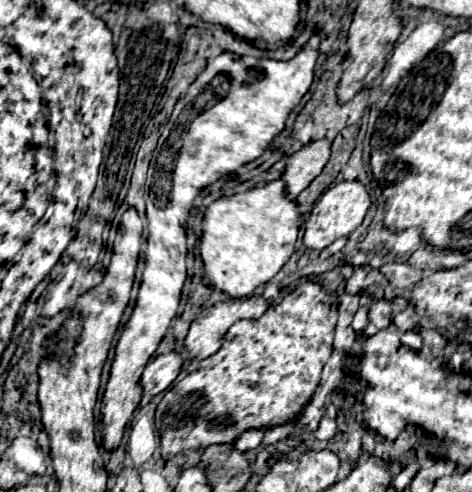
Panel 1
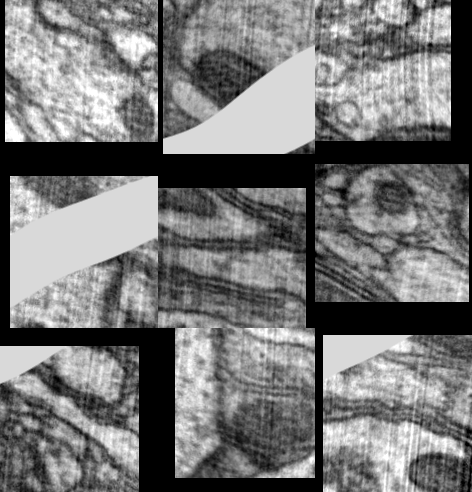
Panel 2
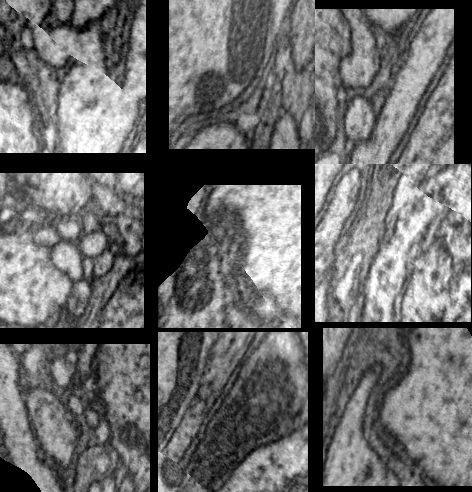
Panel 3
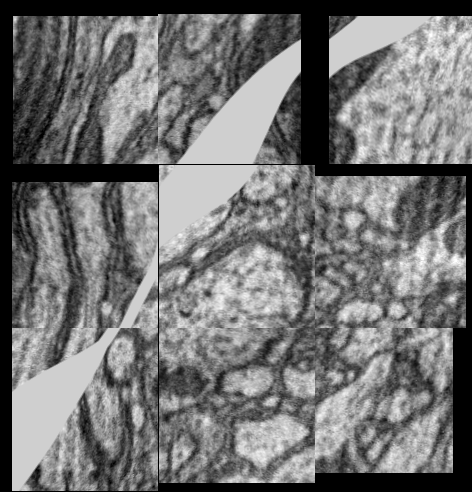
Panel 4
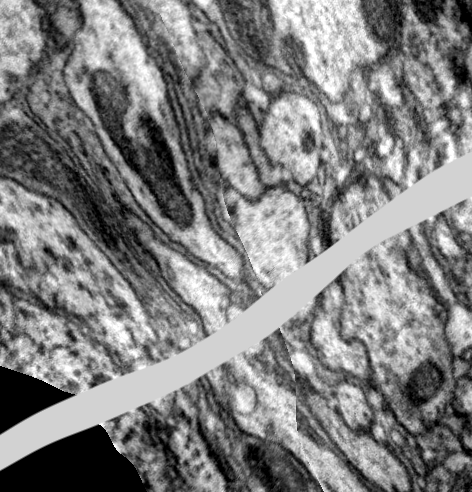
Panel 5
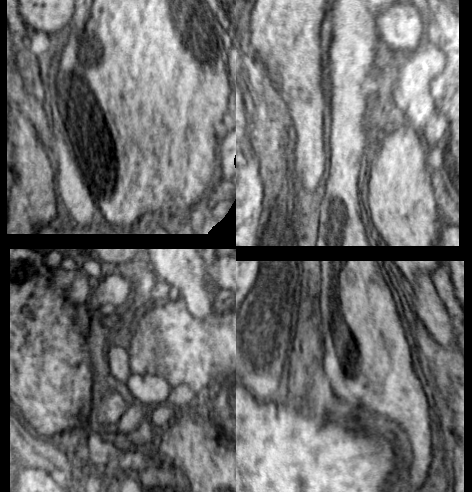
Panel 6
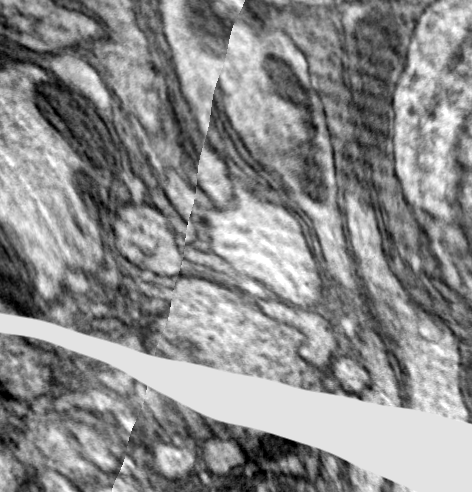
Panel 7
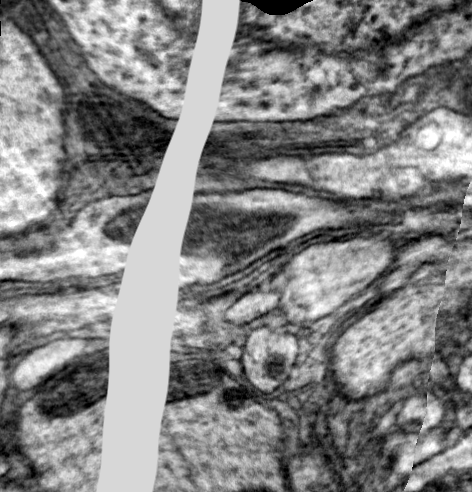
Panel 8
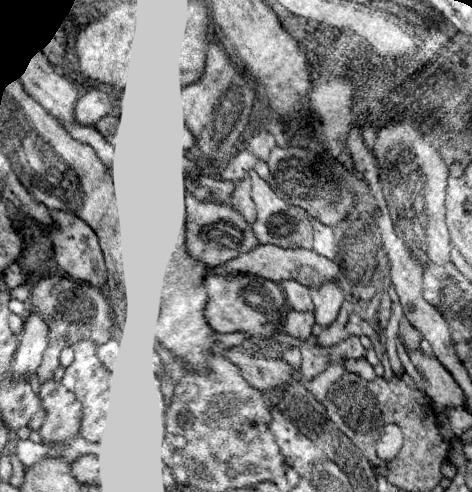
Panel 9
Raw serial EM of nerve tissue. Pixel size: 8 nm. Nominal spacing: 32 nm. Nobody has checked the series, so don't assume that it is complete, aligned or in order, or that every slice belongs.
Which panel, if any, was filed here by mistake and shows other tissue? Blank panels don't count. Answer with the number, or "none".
9

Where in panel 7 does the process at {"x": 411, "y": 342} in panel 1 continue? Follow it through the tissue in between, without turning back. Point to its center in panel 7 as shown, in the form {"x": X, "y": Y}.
{"x": 41, "y": 405}

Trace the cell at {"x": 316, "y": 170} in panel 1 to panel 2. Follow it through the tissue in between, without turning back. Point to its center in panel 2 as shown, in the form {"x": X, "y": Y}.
{"x": 342, "y": 245}

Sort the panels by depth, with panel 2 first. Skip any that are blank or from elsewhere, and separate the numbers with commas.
2, 8, 5, 7, 4, 6, 3, 1

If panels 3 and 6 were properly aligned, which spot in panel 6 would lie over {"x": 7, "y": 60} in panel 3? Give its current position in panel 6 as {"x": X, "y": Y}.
{"x": 68, "y": 451}

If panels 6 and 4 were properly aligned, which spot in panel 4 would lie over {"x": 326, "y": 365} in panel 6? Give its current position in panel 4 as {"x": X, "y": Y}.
{"x": 105, "y": 40}

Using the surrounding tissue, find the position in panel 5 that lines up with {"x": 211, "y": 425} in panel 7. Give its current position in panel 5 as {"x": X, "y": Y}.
{"x": 442, "y": 299}

